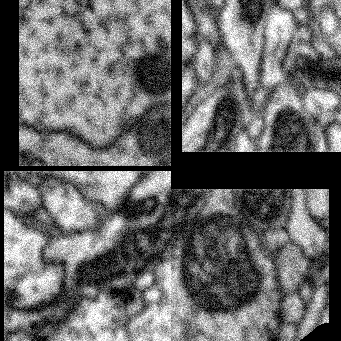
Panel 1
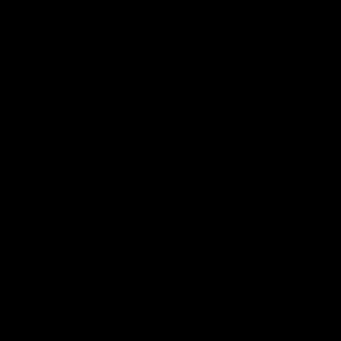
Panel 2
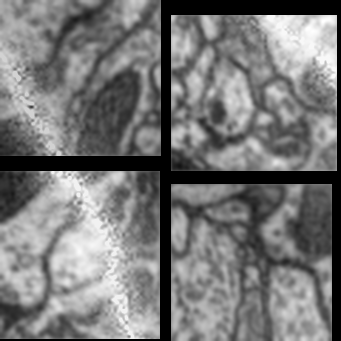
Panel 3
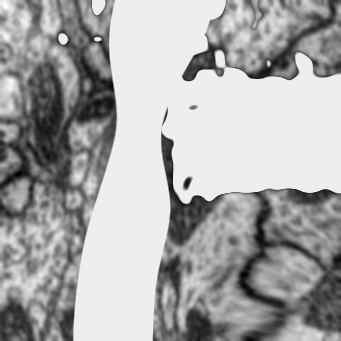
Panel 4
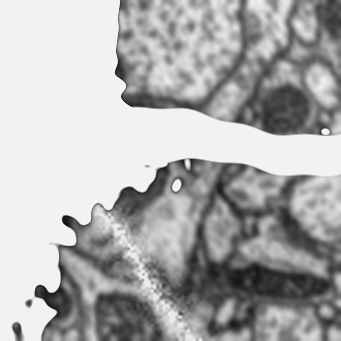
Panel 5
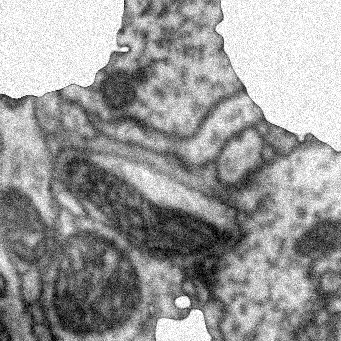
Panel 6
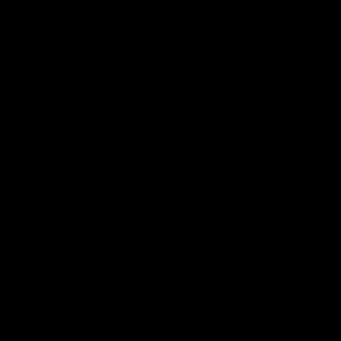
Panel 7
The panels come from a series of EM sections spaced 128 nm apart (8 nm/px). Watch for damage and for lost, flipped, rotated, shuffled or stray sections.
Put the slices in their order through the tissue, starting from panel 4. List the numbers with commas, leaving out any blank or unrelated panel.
4, 3, 5, 1, 6

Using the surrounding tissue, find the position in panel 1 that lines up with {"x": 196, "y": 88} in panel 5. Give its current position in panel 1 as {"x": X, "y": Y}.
{"x": 80, "y": 123}

